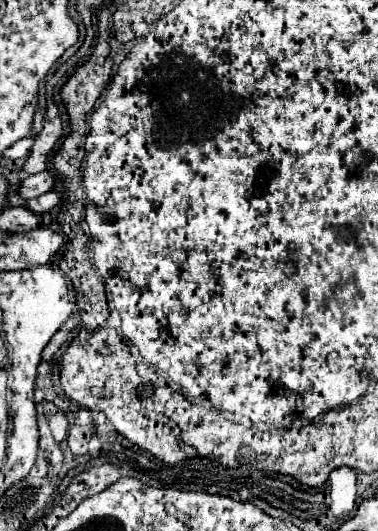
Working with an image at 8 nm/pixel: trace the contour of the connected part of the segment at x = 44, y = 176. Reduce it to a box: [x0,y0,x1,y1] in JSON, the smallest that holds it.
[21,171,57,199]

